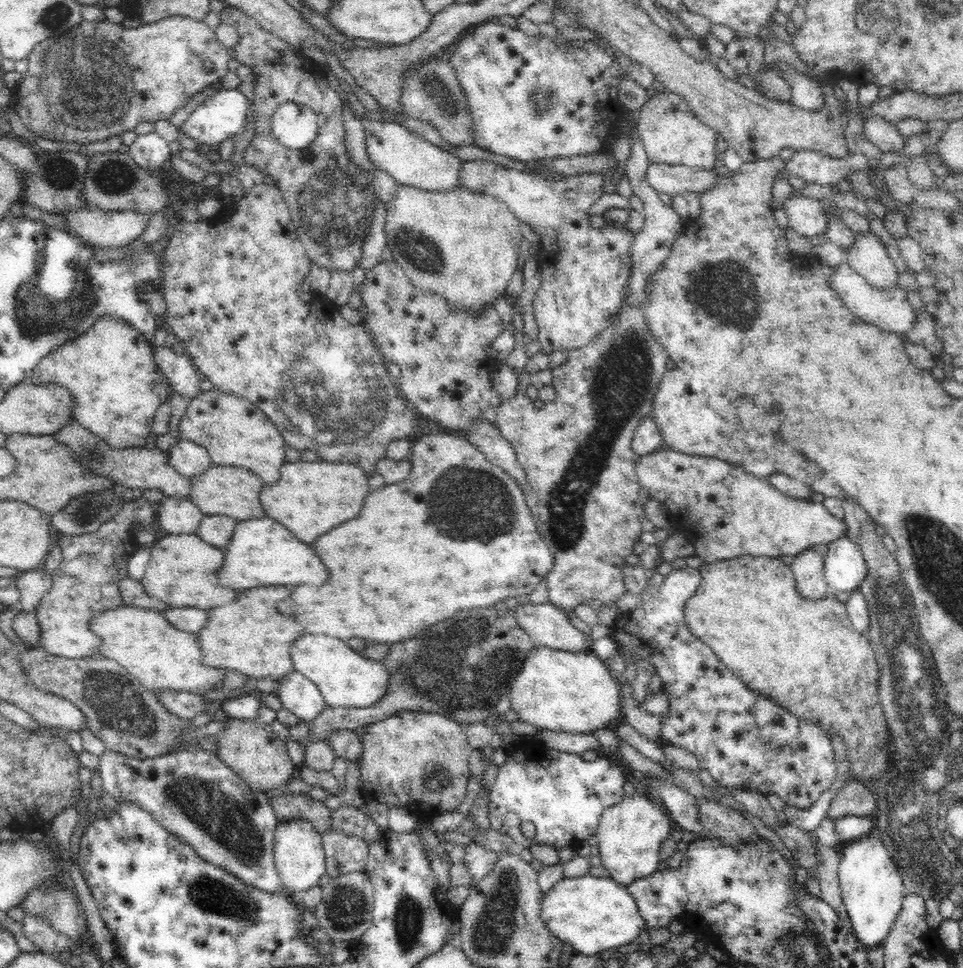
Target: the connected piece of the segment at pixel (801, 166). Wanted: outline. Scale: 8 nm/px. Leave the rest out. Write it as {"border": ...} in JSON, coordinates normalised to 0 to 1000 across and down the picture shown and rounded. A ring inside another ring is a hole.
{"border":[[[842,155],[825,156],[822,163],[815,167],[815,175],[822,183],[834,184],[837,190],[850,190],[854,192],[869,190],[872,186],[876,186],[892,177],[907,176],[901,168],[901,162],[892,155],[889,155],[889,158],[883,158],[874,164],[862,163]]]}

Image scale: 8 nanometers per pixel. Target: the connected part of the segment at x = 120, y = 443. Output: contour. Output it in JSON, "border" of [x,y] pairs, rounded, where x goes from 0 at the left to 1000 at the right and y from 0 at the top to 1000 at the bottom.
{"border":[[[106,326],[89,343],[56,360],[37,377],[30,392],[33,397],[64,397],[78,409],[78,417],[74,424],[76,432],[121,464],[157,460],[160,450],[156,436],[164,420],[177,411],[173,390],[161,375],[159,354],[147,343],[141,343],[133,332],[127,332],[120,326]]]}

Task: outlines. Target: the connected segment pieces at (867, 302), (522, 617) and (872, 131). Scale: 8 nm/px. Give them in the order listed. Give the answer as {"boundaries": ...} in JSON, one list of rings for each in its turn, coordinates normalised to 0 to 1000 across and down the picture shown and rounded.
{"boundaries":[[[[881,272],[865,277],[864,285],[860,285],[860,295],[864,296],[865,304],[872,308],[876,316],[881,317],[881,320],[885,321],[885,324],[891,326],[896,333],[931,346],[939,345],[949,338],[950,319],[943,311],[941,299],[934,295],[919,299],[908,298],[890,281],[887,281]]],[[[547,623],[535,628],[535,636],[538,644],[551,657],[551,663],[557,667],[573,669],[573,673],[585,674],[612,674],[615,669],[616,660],[613,657],[600,652],[580,628],[573,623],[555,624]]],[[[912,121],[899,124],[895,128],[894,143],[906,147],[910,150],[910,153],[918,157],[930,157],[940,150],[939,143],[930,132],[929,128],[926,128],[916,121]]]]}

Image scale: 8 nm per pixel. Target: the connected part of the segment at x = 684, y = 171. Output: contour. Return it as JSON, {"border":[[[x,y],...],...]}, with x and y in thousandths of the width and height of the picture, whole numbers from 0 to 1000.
{"border":[[[676,169],[671,180],[673,190],[690,200],[702,202],[708,198],[731,198],[746,188],[741,176],[720,175],[712,170]]]}

